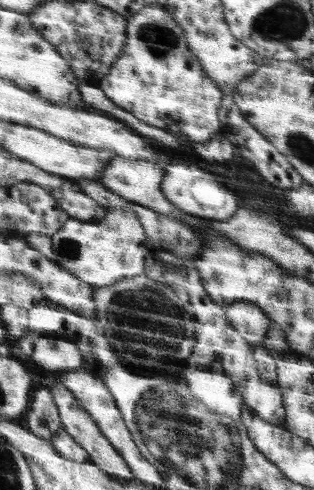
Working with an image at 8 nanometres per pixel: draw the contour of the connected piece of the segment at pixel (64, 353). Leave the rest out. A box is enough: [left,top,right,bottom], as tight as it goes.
[31,336,85,372]

